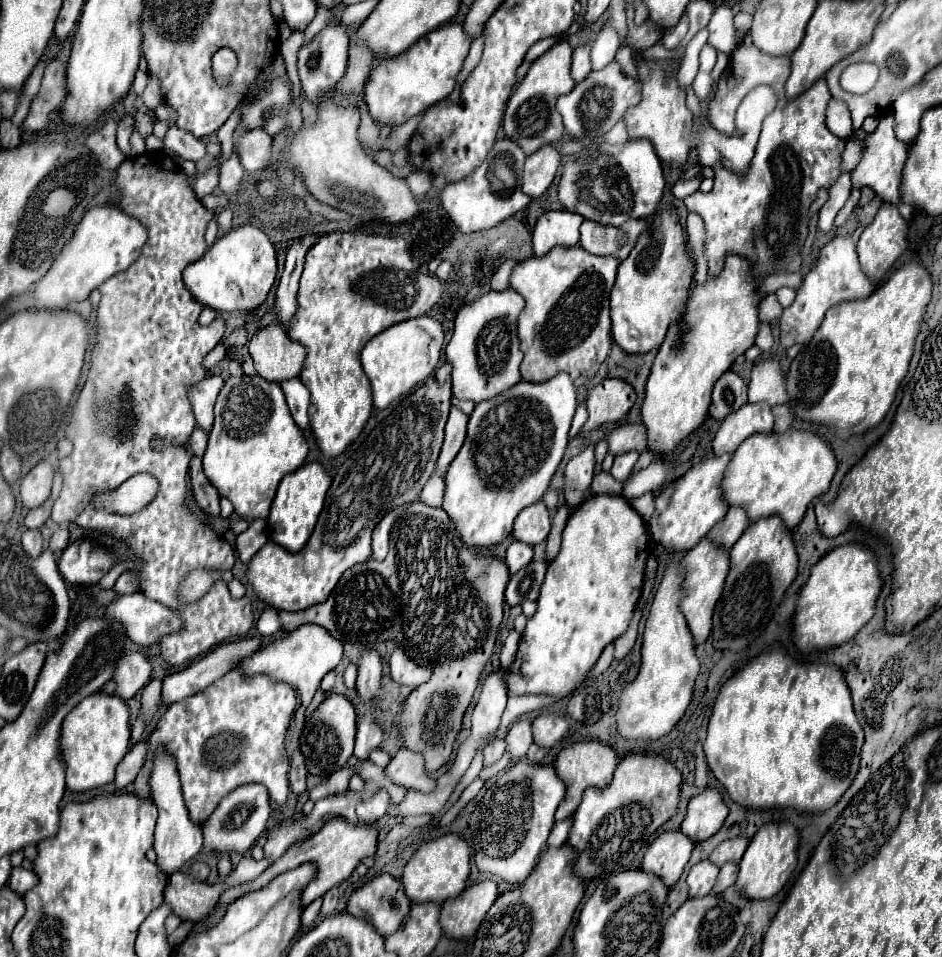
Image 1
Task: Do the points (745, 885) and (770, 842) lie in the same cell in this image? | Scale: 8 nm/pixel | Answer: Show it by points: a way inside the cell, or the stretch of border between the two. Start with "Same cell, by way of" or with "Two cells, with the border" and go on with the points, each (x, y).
Same cell, by way of (768, 867)

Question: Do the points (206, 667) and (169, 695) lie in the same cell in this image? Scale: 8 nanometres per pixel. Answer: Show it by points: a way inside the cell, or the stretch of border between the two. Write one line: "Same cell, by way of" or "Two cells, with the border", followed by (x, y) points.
Same cell, by way of (202, 667)

